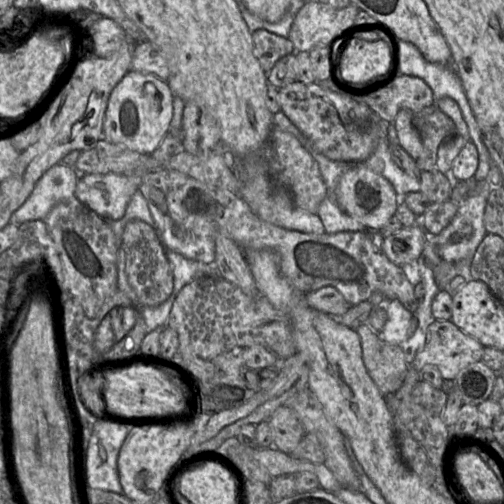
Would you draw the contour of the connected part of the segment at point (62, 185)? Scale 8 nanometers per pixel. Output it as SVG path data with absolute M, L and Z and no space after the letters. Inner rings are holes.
M63 163L48 169L39 179L27 200L12 214L10 222L22 223L44 220L60 201L75 197L79 173Z

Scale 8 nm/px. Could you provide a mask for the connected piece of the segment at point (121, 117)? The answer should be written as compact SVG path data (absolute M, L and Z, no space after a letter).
M130 70L112 90L103 124L104 139L142 153L153 153L169 130L174 94L168 83L151 73Z

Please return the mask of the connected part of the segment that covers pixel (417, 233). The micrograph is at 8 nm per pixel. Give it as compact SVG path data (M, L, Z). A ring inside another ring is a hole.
M420 225L403 227L383 236L382 251L395 265L403 267L420 257L426 240L426 230Z

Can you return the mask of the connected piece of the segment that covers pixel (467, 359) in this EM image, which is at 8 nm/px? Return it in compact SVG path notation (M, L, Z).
M435 320L427 329L424 347L410 365L419 372L426 366L435 366L443 379L453 380L461 370L481 361L484 348L451 320Z

